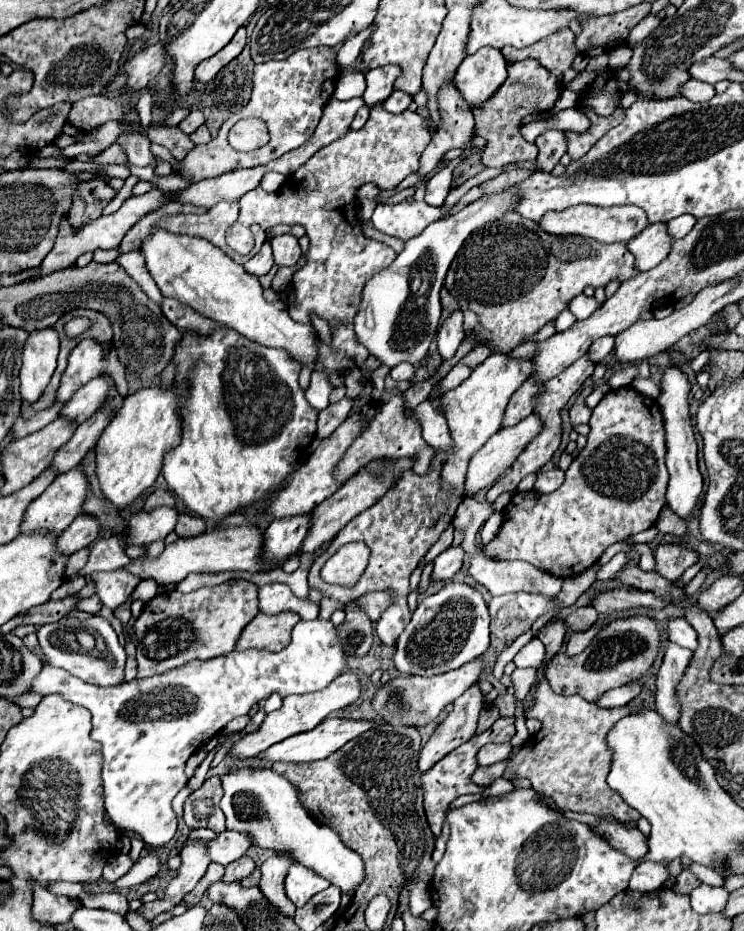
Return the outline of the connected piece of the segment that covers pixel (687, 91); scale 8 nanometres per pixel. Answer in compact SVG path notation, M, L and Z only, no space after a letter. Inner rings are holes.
M689 80L683 88L681 88L683 96L687 100L693 100L693 102L705 102L705 100L711 100L715 96L715 86L713 84L707 84L707 82L701 82L701 80Z

